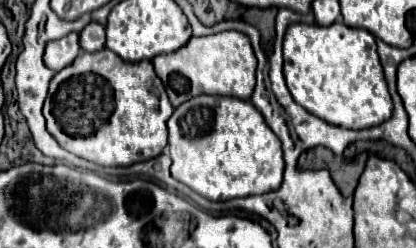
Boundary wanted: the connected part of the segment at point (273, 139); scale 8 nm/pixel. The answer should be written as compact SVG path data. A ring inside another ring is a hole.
M200 95L182 103L168 119L172 177L210 201L270 193L280 187L284 159L280 139L250 101Z

